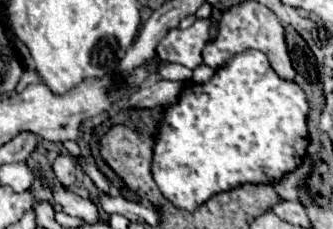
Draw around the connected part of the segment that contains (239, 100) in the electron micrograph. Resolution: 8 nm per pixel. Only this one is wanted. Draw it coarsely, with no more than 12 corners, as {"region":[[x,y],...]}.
{"region":[[237,53],[165,107],[153,179],[195,211],[307,155],[309,103]]}

